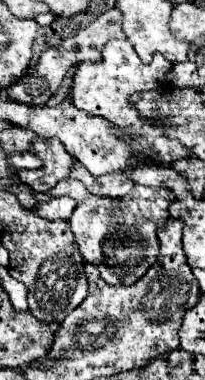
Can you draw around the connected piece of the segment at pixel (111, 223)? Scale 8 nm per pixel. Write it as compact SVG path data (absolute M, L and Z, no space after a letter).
M65 179L49 193L69 195L77 201L77 209L69 219L75 241L81 249L83 259L99 269L105 283L133 285L155 263L159 253L159 245L155 245L155 231L169 217L167 209L173 203L173 193L169 189L135 185L129 195L123 195L121 199L109 199L89 195L89 191L85 191L85 185L77 179Z

